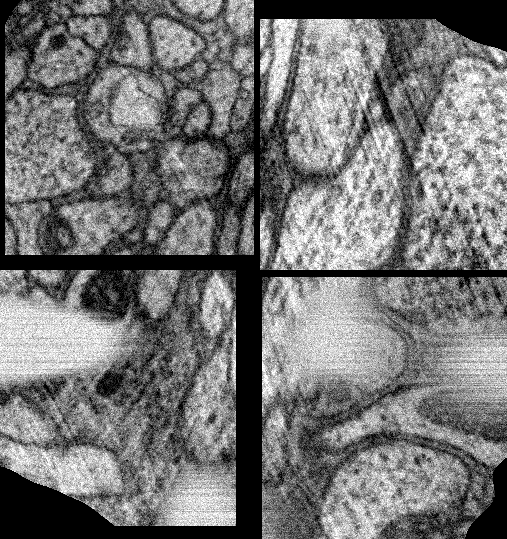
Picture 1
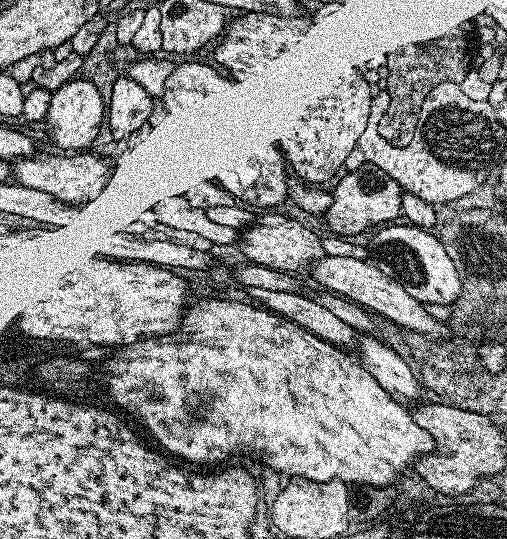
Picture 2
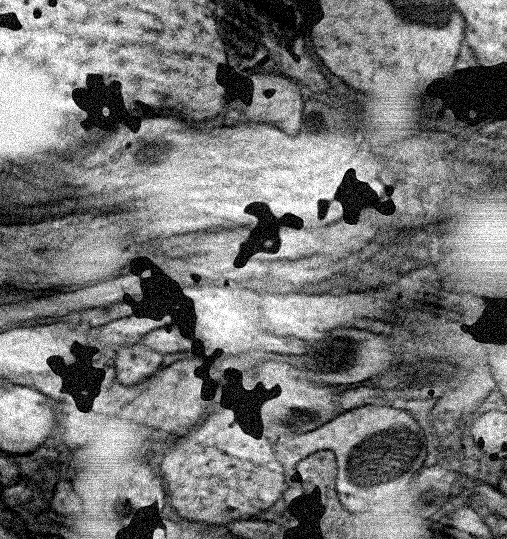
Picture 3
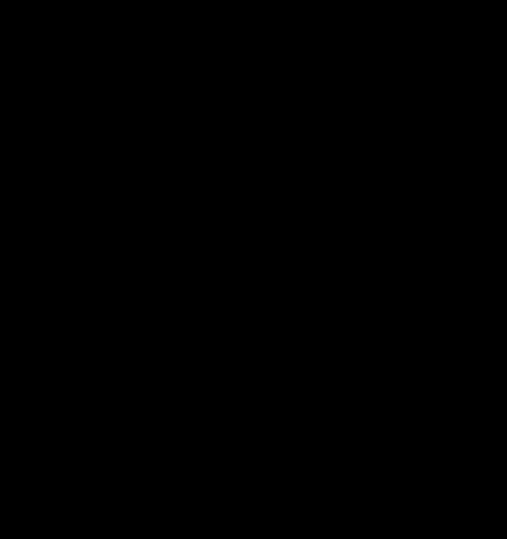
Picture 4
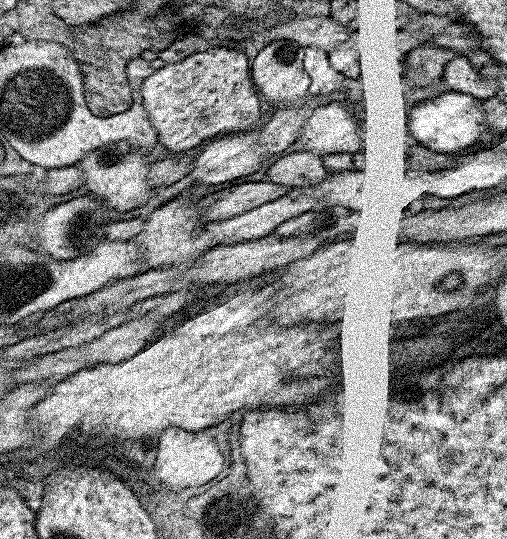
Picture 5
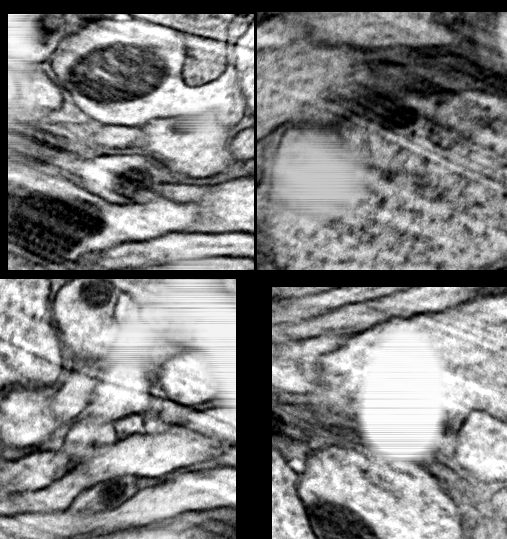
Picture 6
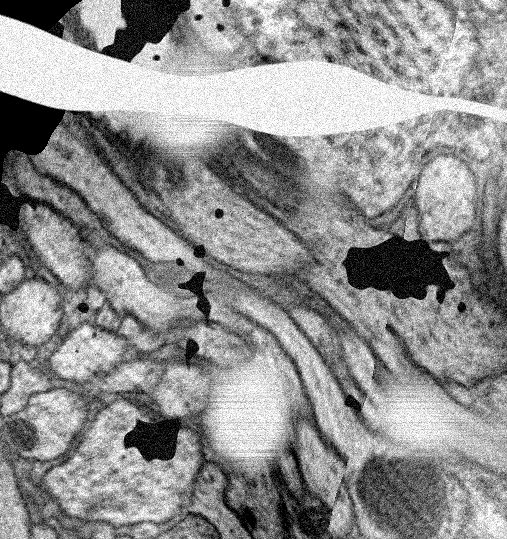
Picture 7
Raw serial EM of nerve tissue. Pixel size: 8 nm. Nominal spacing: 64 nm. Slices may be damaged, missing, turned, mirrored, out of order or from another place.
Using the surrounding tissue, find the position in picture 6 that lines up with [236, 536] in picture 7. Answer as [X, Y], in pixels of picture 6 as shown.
[176, 102]

